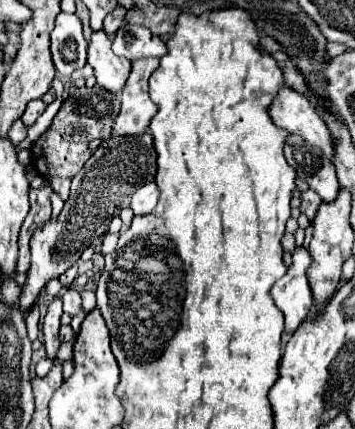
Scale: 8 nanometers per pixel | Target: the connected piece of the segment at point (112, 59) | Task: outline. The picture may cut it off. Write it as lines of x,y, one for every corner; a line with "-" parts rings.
104,30
94,32
88,40
88,64
94,68
96,82
118,94
130,74
130,62
112,52
112,36

